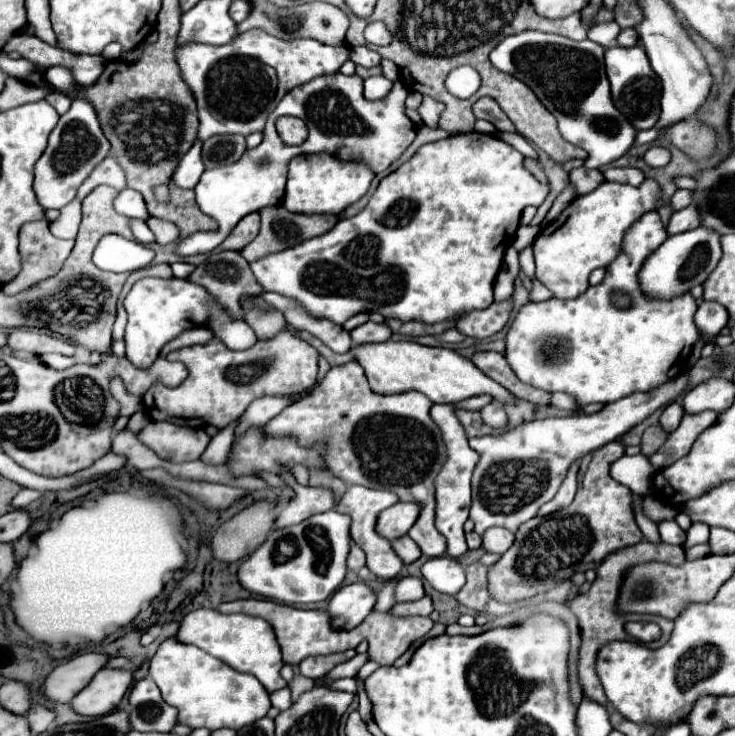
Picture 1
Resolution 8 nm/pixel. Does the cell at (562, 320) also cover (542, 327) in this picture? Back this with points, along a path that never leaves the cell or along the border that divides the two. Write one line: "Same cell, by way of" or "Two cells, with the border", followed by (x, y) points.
Same cell, by way of (552, 324)

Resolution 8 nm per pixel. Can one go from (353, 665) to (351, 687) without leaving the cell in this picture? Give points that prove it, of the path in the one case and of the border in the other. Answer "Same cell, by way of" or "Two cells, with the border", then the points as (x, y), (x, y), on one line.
Two cells, with the border (328, 688), (329, 685), (331, 685), (331, 683), (339, 679), (357, 678)

